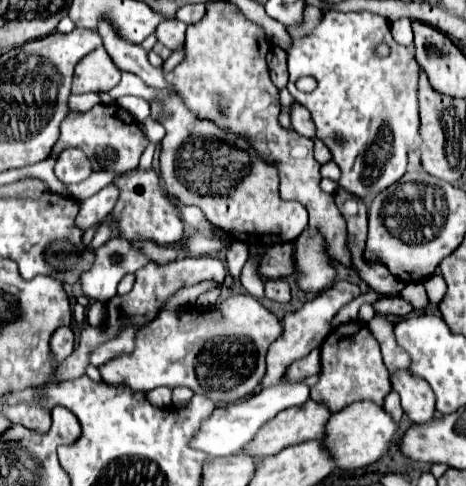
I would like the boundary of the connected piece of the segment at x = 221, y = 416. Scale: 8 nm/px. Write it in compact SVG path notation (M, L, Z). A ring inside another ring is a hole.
M282 381L274 387L262 389L260 393L252 395L248 401L216 407L214 415L206 423L202 423L202 431L198 431L198 435L194 437L194 447L198 447L200 451L206 451L210 457L226 457L226 455L240 453L256 437L256 433L278 415L278 411L284 411L294 405L302 405L308 399L310 399L308 385Z

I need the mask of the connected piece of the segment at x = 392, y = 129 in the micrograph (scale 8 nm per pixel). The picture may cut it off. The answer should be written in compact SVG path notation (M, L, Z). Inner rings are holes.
M360 11L360 13L326 13L322 15L320 23L300 39L292 39L288 49L288 91L292 97L302 103L314 123L316 135L326 143L332 151L334 163L340 167L342 177L340 185L350 191L352 195L370 201L378 191L396 183L408 163L408 153L420 149L420 117L418 117L418 73L420 67L414 59L414 51L394 43L390 35L390 23L382 15ZM378 43L390 45L388 57L376 57L374 49ZM302 75L312 75L318 81L318 87L312 93L302 93L296 89L296 79Z

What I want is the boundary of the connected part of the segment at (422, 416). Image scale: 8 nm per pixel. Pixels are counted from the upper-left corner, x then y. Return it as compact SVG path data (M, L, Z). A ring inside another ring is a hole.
M406 369L396 371L392 375L392 389L402 399L404 413L418 425L424 425L434 419L436 413L436 399L430 391L430 385L422 379L414 379Z

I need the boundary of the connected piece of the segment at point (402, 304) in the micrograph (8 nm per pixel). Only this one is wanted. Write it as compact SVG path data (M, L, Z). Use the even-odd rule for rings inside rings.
M386 297L374 303L374 309L382 315L396 315L396 317L406 317L414 313L412 303L408 303L404 297Z

